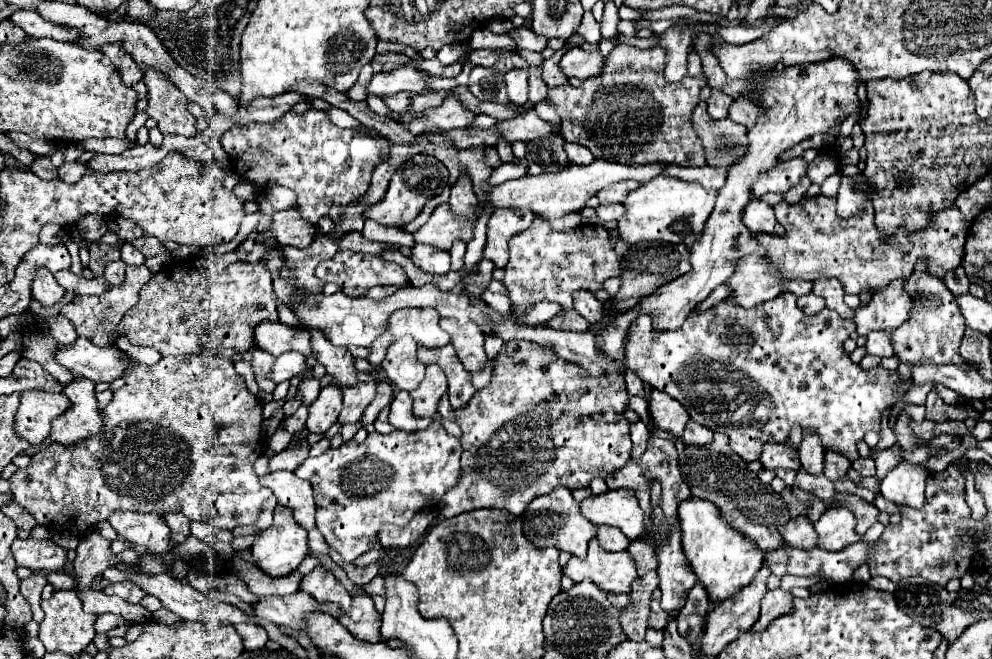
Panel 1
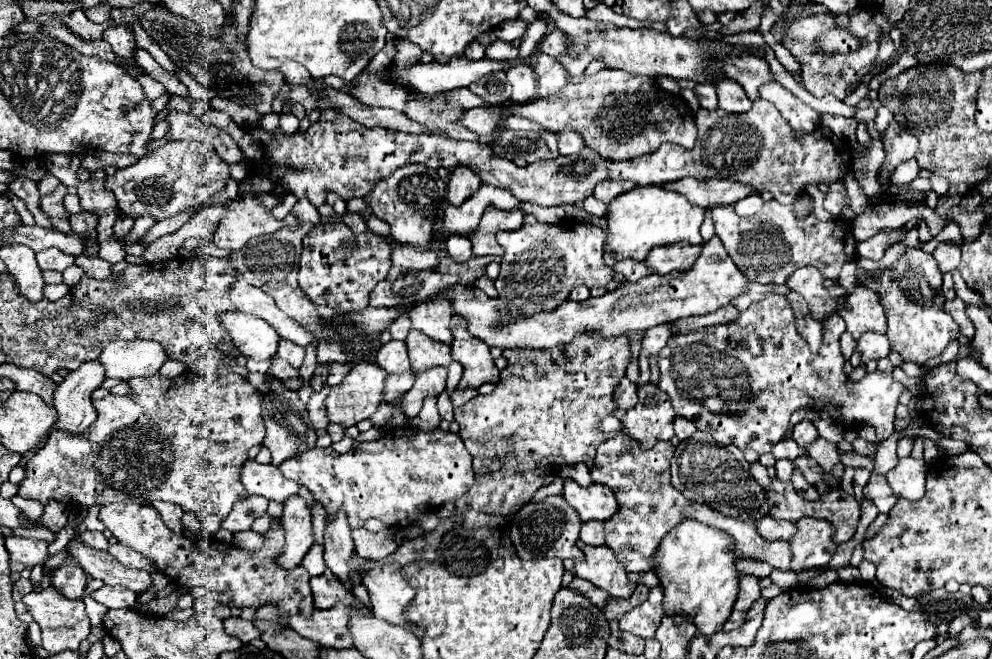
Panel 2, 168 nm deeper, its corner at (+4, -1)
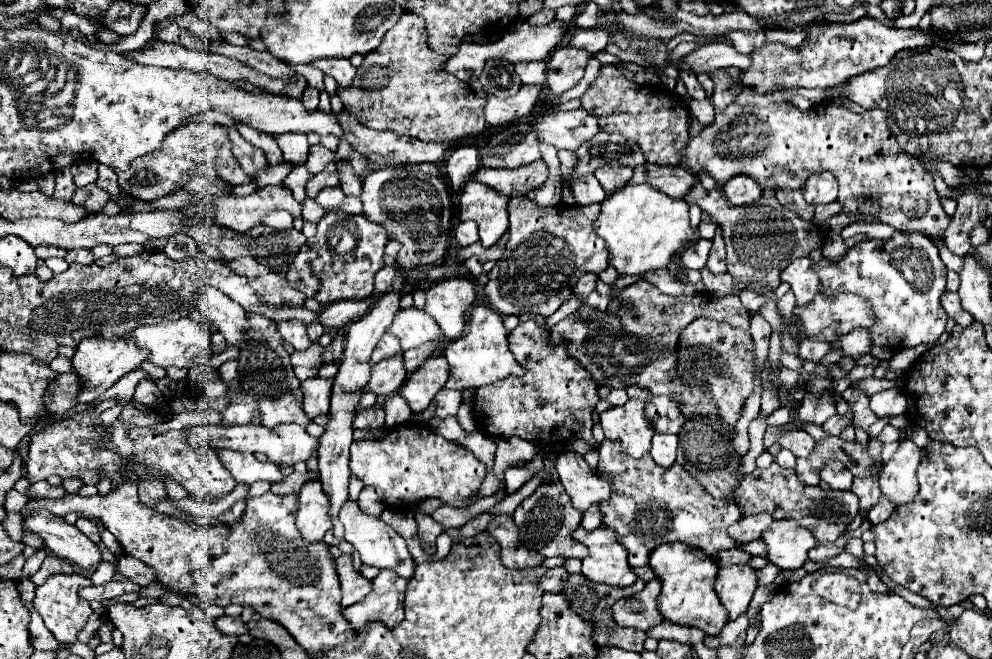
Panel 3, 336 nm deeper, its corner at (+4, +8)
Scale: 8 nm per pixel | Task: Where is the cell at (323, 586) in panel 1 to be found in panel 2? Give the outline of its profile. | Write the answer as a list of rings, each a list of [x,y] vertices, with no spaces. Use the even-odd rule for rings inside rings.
[[[325,569],[323,575],[311,577],[311,591],[313,591],[313,601],[317,609],[331,609],[337,603],[351,605],[351,593],[343,587],[343,583]]]

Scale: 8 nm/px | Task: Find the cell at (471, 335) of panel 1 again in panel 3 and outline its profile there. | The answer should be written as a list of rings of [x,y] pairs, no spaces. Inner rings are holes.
[[[475,306],[469,318],[469,332],[455,340],[449,342],[449,346],[443,350],[445,358],[449,362],[449,380],[445,388],[453,390],[463,390],[463,388],[481,388],[487,384],[493,384],[505,376],[521,376],[523,368],[517,364],[513,354],[509,352],[507,344],[509,330],[503,326],[501,314],[487,306]]]

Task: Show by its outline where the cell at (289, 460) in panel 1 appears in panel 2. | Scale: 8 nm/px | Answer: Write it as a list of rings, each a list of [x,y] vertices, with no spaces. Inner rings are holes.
[[[267,375],[267,379],[271,381],[271,387],[279,393],[279,397],[275,401],[267,401],[265,407],[263,407],[263,419],[265,419],[265,439],[263,439],[263,445],[269,447],[271,451],[271,463],[275,467],[279,467],[283,461],[287,461],[289,457],[297,457],[301,455],[303,451],[307,449],[313,449],[315,447],[315,429],[313,425],[309,425],[309,419],[307,419],[307,409],[305,405],[301,403],[299,395],[297,393],[289,393],[285,391],[285,387],[275,381],[273,377]]]

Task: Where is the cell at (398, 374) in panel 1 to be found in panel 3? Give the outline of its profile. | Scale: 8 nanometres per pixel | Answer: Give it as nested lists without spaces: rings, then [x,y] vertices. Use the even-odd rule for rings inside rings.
[[[385,334],[385,336],[379,340],[379,344],[377,344],[377,348],[373,350],[373,356],[371,356],[369,360],[371,360],[371,364],[377,364],[379,360],[383,360],[383,358],[387,358],[387,356],[393,356],[393,354],[399,352],[399,350],[401,350],[401,346],[399,346],[397,338],[391,336],[391,334]]]

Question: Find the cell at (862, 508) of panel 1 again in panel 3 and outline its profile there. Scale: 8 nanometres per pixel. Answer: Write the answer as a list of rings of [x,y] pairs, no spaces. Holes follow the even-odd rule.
[[[777,462],[765,470],[755,468],[743,476],[733,498],[745,516],[767,512],[775,520],[795,520],[801,528],[809,528],[817,542],[837,540],[859,512],[859,498],[851,490],[821,490],[819,486],[801,484],[795,470],[785,470]]]

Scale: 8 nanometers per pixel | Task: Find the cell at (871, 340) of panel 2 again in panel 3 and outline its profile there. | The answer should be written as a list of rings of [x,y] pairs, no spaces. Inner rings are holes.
[[[855,328],[853,332],[841,336],[831,344],[831,350],[841,350],[841,354],[849,358],[859,358],[861,354],[867,354],[869,348],[871,348],[871,340],[865,328]]]

